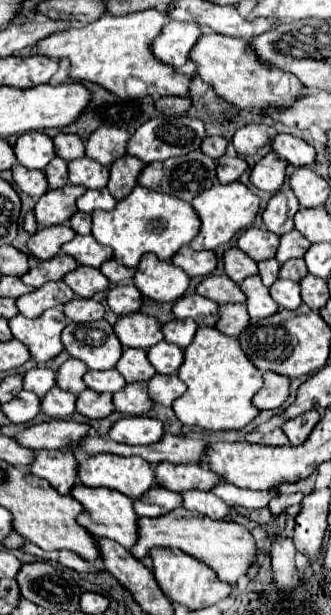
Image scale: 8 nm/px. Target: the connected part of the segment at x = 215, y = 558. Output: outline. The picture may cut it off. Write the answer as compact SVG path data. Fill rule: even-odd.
M177 508L175 512L169 512L167 516L159 516L159 518L141 518L139 544L135 544L131 554L141 560L153 546L175 546L195 556L197 560L203 560L207 566L211 566L217 572L219 580L231 586L235 586L241 576L247 576L251 564L255 562L255 552L257 552L255 538L245 526L237 522L211 520L209 516L185 508Z

